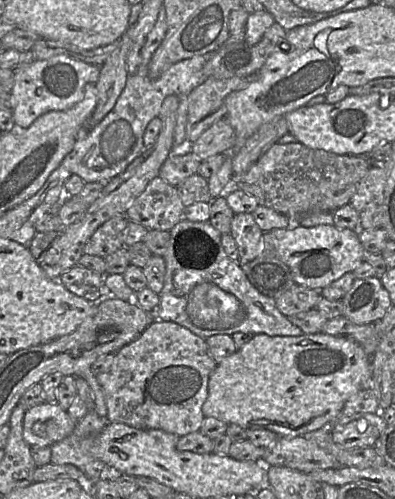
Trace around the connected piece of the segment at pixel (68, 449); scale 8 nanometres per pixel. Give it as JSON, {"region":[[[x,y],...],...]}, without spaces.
{"region":[[[88,410],[76,423],[73,432],[62,441],[49,446],[50,464],[71,464],[80,469],[91,481],[99,481],[105,463],[91,453],[95,437],[109,424],[107,415],[101,417],[95,410]]]}

